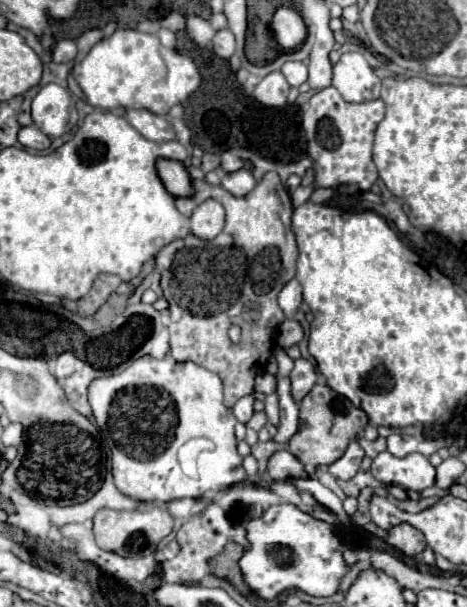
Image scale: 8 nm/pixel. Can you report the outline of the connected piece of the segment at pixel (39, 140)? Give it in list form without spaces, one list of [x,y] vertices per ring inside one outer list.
[[[27,125],[19,129],[19,143],[23,147],[31,147],[31,149],[47,149],[51,145],[49,137],[45,133],[41,133],[35,125]]]

